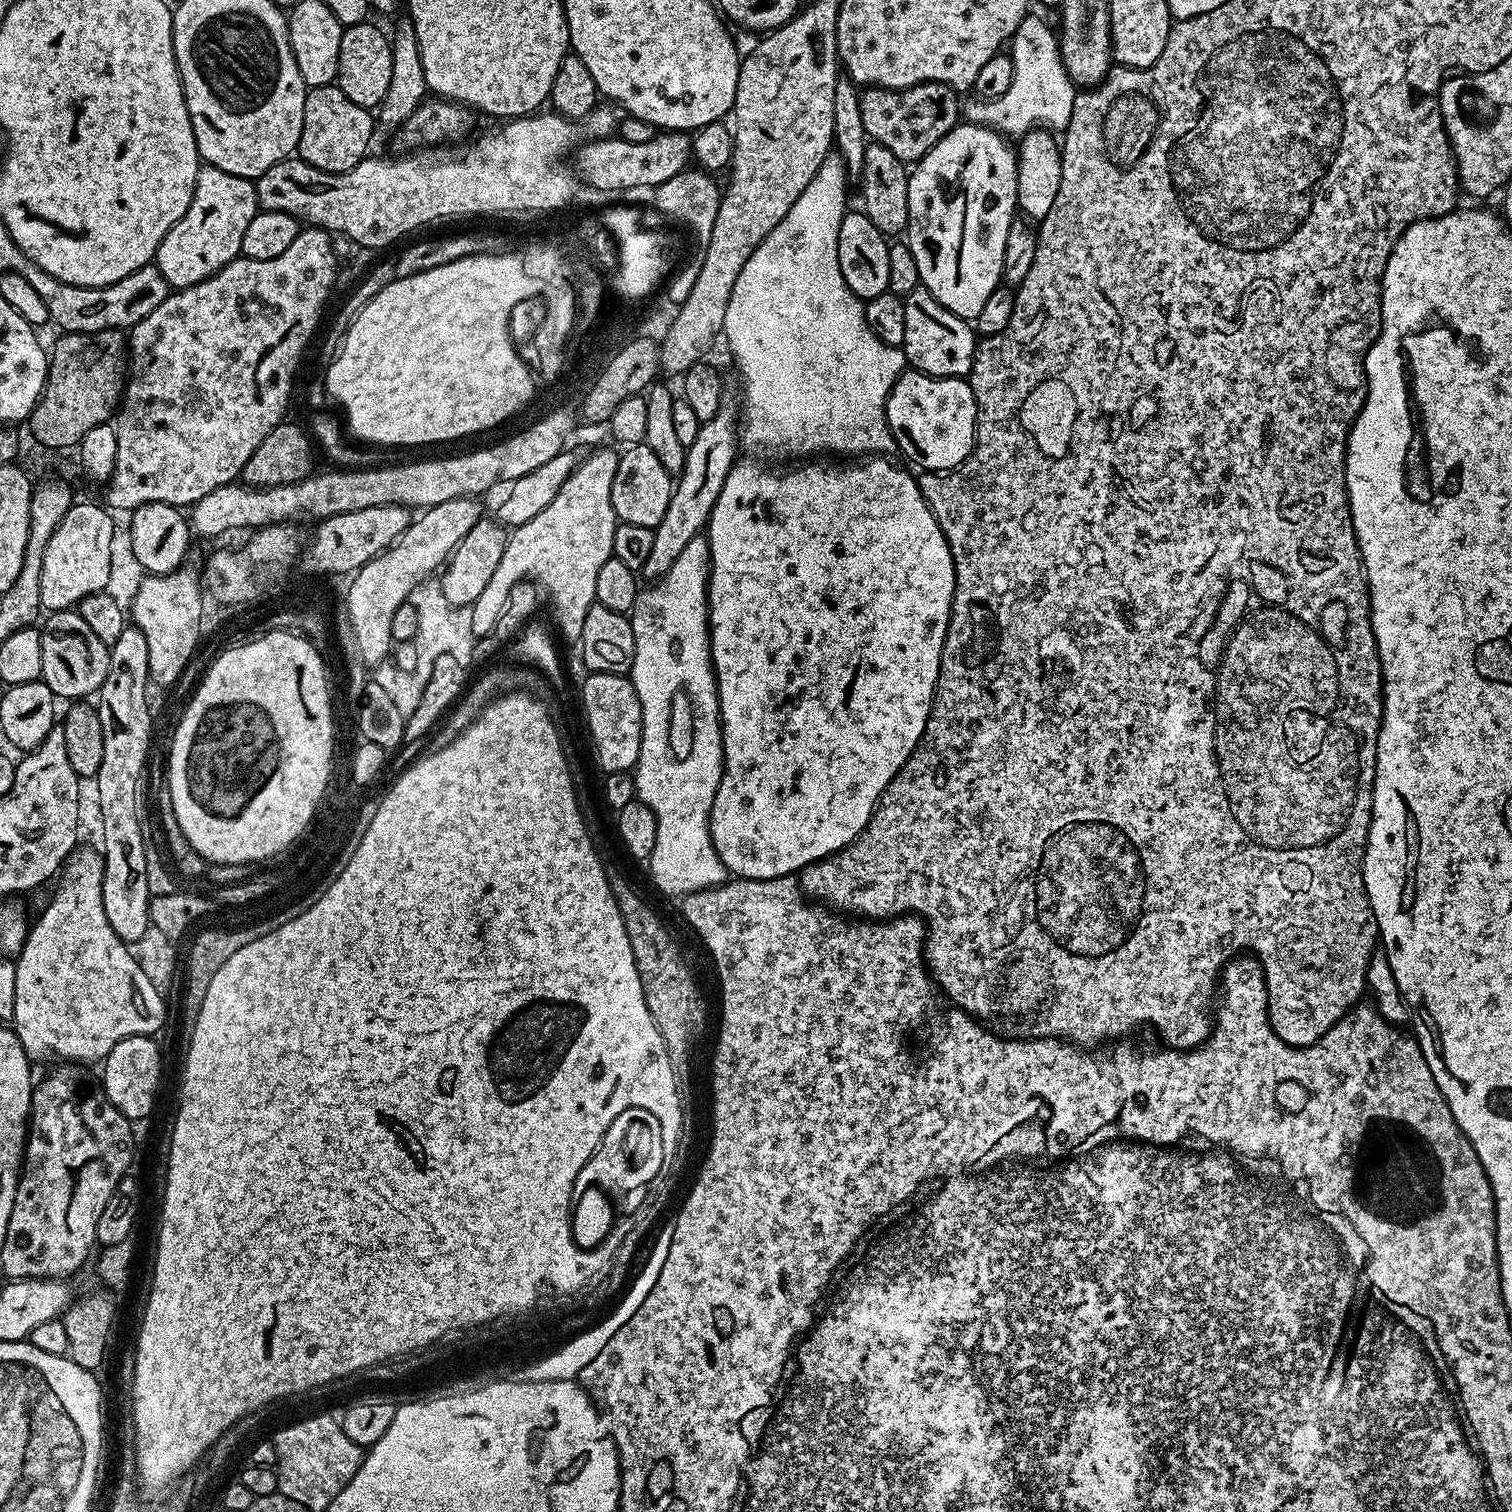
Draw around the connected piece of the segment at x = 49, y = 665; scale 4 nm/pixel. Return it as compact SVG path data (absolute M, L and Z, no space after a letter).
M79 611L53 612L47 618L48 621L47 619L43 621L43 635L40 638L42 646L40 679L46 686L50 686L53 696L64 702L95 697L100 691L102 682L106 682L106 670L110 666L109 645L104 644L102 638L97 638L90 630L90 626L86 626L86 622L82 622Z

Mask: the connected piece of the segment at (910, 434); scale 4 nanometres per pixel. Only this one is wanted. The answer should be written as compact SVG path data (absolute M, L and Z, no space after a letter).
M906 370L896 379L884 408L896 448L932 474L947 474L967 460L976 444L976 399L972 385L959 376L928 376Z

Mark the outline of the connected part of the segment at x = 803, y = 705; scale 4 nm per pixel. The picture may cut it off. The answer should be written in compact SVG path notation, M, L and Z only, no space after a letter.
M729 402L721 403L718 414L714 418L703 421L698 430L698 438L694 438L692 445L684 454L684 468L675 477L670 506L666 506L666 514L662 514L662 522L652 529L654 534L654 546L646 558L646 566L642 569L645 581L655 582L674 566L674 558L682 554L682 549L690 543L690 538L701 535L702 530L708 524L706 539L708 542L708 641L712 651L712 669L716 675L716 689L718 690L718 702L720 703L720 729L722 730L722 746L724 747L724 773L720 779L720 785L714 798L714 806L708 812L708 829L714 850L718 858L722 858L725 868L733 877L745 880L779 880L791 877L799 873L807 864L813 864L815 860L827 860L835 852L843 852L844 847L860 837L860 832L870 822L872 811L876 809L876 803L886 790L886 786L898 774L898 770L912 757L912 751L918 746L922 734L926 730L926 722L932 714L932 697L936 695L936 679L940 673L940 653L944 650L944 639L948 633L948 623L952 621L952 599L956 589L956 571L954 570L954 558L950 554L950 546L930 510L930 506L924 500L920 489L919 479L911 476L904 468L899 468L894 461L888 460L887 455L872 454L867 458L857 459L855 462L840 462L840 465L831 464L828 458L812 458L807 462L800 462L797 468L788 468L785 472L775 472L764 464L759 464L759 459L740 460L732 468L736 460L736 444L738 448L738 408Z

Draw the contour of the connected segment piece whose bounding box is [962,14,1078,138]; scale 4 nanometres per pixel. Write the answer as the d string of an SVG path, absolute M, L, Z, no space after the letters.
M1035 14L1026 15L1008 46L1015 72L1010 89L996 99L972 98L969 103L967 101L962 110L965 119L969 123L985 124L1014 138L1020 138L1039 126L1054 132L1064 131L1069 126L1078 90L1061 60L1059 37L1055 29L1051 29Z

